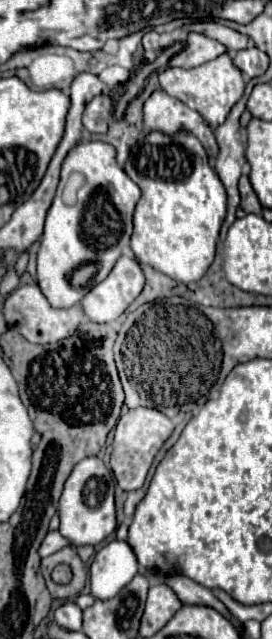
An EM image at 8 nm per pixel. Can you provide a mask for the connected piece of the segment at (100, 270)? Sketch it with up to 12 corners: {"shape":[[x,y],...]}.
{"shape":[[76,145],[48,209],[38,285],[58,309],[104,281],[138,185]]}

